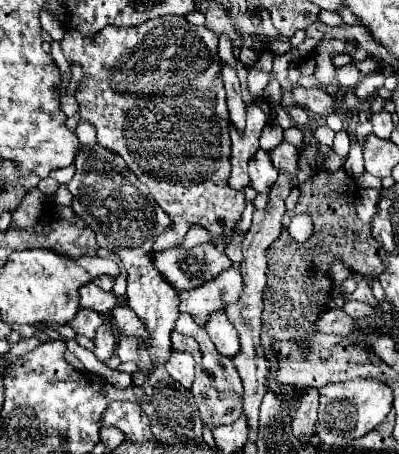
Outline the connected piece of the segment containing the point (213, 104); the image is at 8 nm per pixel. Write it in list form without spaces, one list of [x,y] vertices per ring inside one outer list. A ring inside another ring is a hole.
[[[163,16],[131,28],[109,26],[93,40],[83,38],[77,30],[67,30],[61,42],[65,58],[83,66],[83,84],[77,92],[81,120],[93,124],[99,144],[123,156],[135,176],[147,182],[151,196],[173,222],[173,230],[157,240],[157,252],[177,246],[191,226],[205,228],[215,240],[229,238],[247,204],[243,192],[213,190],[215,186],[227,188],[231,172],[229,112],[225,104],[217,42],[219,36],[215,32],[205,26],[193,26],[181,16]]]

